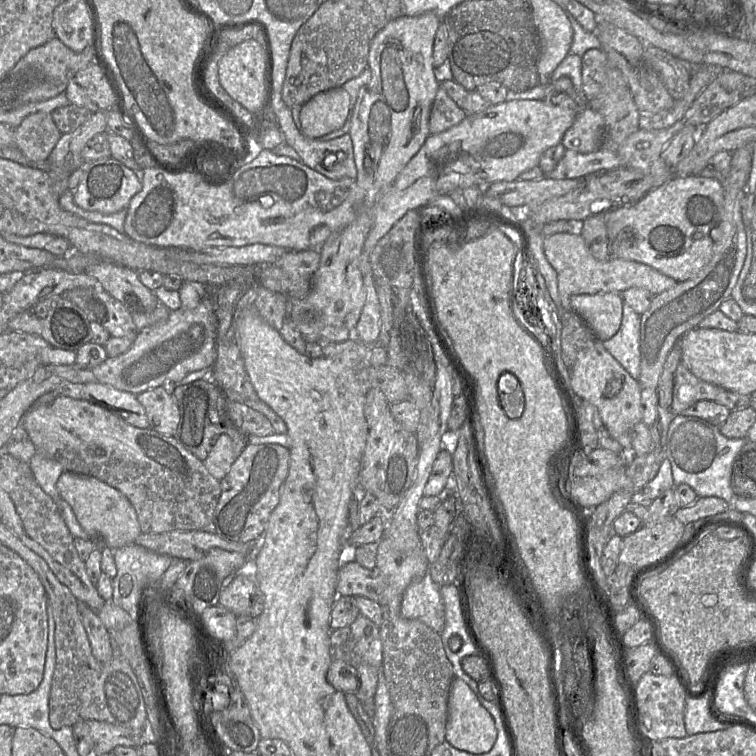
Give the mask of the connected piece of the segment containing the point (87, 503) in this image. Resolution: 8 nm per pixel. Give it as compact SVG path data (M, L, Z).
M64 471L57 480L57 491L74 511L81 527L91 536L100 537L104 546L116 550L134 544L142 533L136 511L127 497L99 479Z

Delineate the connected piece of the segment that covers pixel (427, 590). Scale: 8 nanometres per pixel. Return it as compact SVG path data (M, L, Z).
M429 571L422 578L414 579L407 587L401 615L407 619L420 620L437 633L445 625L445 606L440 594L440 586L432 579Z

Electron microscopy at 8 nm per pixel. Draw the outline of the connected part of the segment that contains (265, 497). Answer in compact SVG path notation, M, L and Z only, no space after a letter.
M249 443L220 481L221 494L213 514L213 531L229 541L246 543L257 539L266 529L271 512L280 500L280 487L288 475L289 449L279 444Z

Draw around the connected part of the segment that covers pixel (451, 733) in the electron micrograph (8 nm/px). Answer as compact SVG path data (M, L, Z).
M459 678L452 680L447 709L445 740L448 743L459 750L477 755L488 753L493 748L497 739L494 719L480 704L470 687Z

